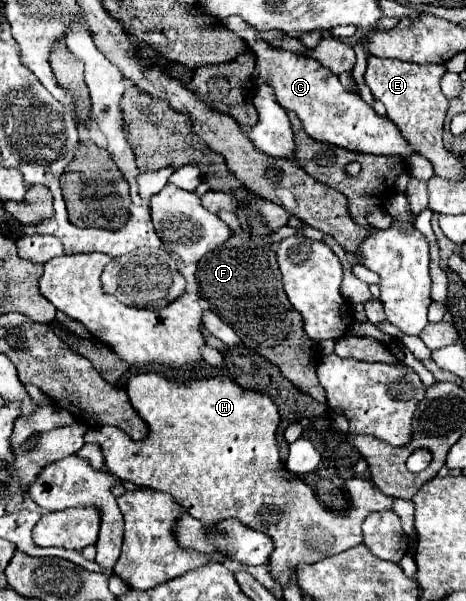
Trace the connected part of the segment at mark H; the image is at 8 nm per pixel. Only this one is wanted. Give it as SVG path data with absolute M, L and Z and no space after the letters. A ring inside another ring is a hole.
M144 373L144 375L136 375L130 379L128 387L128 397L130 397L130 403L132 407L138 411L138 415L141 415L142 419L148 423L150 427L150 435L146 441L132 441L122 429L118 427L96 427L96 429L88 429L86 433L86 441L88 443L100 443L102 445L102 453L104 453L104 459L106 459L106 469L116 475L118 479L122 481L130 481L134 483L136 487L148 487L148 489L158 489L158 491L168 491L174 495L174 499L192 515L196 517L198 521L202 521L204 525L214 525L214 523L220 523L224 519L238 519L246 527L250 527L254 531L262 531L266 535L270 535L276 543L276 549L272 553L272 559L270 559L270 567L272 567L272 577L280 583L280 585L286 585L288 579L292 577L294 579L294 569L298 563L316 563L316 561L322 561L324 557L330 557L330 555L336 555L336 553L342 553L342 551L348 551L356 545L362 543L362 524L364 519L374 513L374 511L384 511L384 509L390 509L392 507L392 497L384 495L382 491L378 491L372 481L366 479L358 479L354 477L346 481L347 492L350 496L351 506L344 513L334 513L334 511L328 511L314 495L314 491L296 475L292 475L284 463L280 461L280 455L278 455L278 443L276 443L276 431L278 431L278 425L280 425L280 413L276 409L276 405L272 403L272 399L260 391L254 391L254 389L242 389L240 385L236 385L232 379L222 379L222 377L212 377L212 379L200 379L200 381L172 381L164 375L158 375L158 373Z

